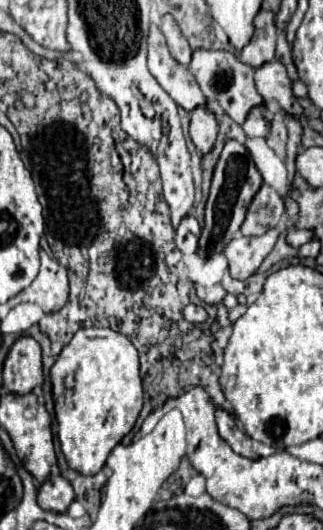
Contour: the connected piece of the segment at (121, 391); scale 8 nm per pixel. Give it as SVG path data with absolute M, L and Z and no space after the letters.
M80 328L50 370L58 440L72 470L90 476L106 464L112 448L134 428L142 410L140 360L134 344L110 328Z

